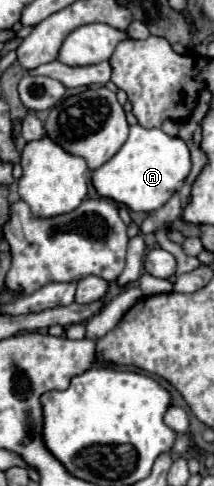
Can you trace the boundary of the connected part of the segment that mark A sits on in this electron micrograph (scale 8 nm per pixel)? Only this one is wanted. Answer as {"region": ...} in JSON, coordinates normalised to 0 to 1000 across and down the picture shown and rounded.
{"region":[[[631,255],[612,259],[575,305],[435,354],[435,379],[472,403],[565,416],[621,436],[706,440],[846,391],[883,354],[893,317],[836,280],[790,280],[752,263],[678,263],[659,255]]]}

